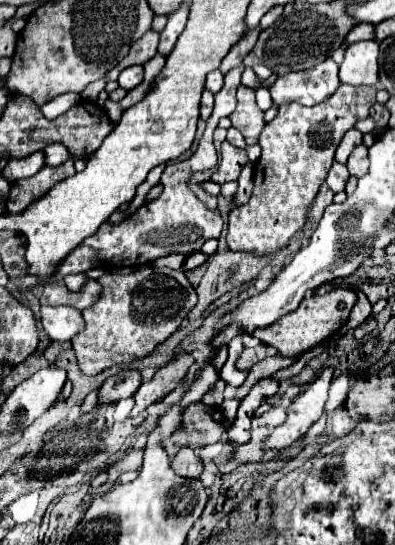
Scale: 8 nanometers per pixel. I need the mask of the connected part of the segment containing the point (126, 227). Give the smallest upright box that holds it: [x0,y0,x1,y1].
[82,66,244,266]

